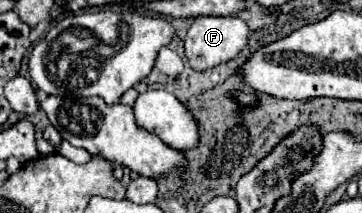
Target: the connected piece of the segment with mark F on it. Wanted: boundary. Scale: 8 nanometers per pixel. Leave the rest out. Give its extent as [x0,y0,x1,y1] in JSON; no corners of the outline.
[186,17,248,71]

